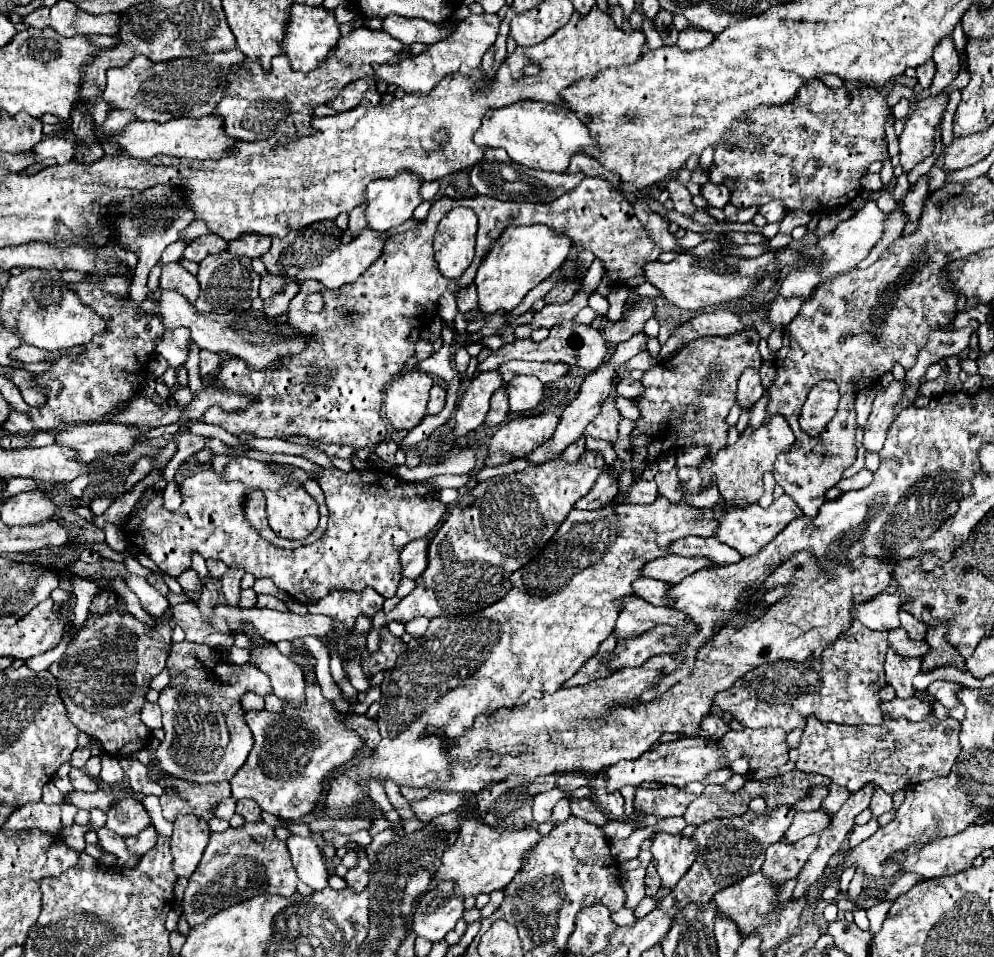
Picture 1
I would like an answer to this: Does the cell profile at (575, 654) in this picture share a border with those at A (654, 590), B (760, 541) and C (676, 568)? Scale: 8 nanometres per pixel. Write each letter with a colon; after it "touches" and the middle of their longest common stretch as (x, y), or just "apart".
A: touches (632, 583)
B: touches (714, 520)
C: touches (650, 559)

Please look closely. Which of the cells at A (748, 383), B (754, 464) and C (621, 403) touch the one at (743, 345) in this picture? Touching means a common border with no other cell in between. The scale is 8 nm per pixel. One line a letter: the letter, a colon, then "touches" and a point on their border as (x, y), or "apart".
A: touches (738, 379)
B: touches (717, 452)
C: touches (636, 408)

